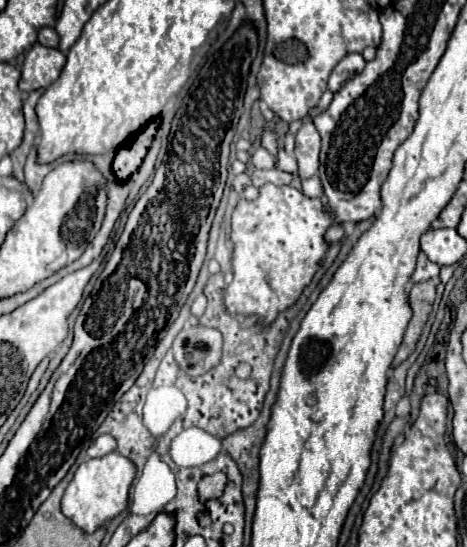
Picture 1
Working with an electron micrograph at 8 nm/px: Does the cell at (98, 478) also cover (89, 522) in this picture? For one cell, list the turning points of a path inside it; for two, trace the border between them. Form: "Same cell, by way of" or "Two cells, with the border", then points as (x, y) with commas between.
Same cell, by way of (92, 500)

